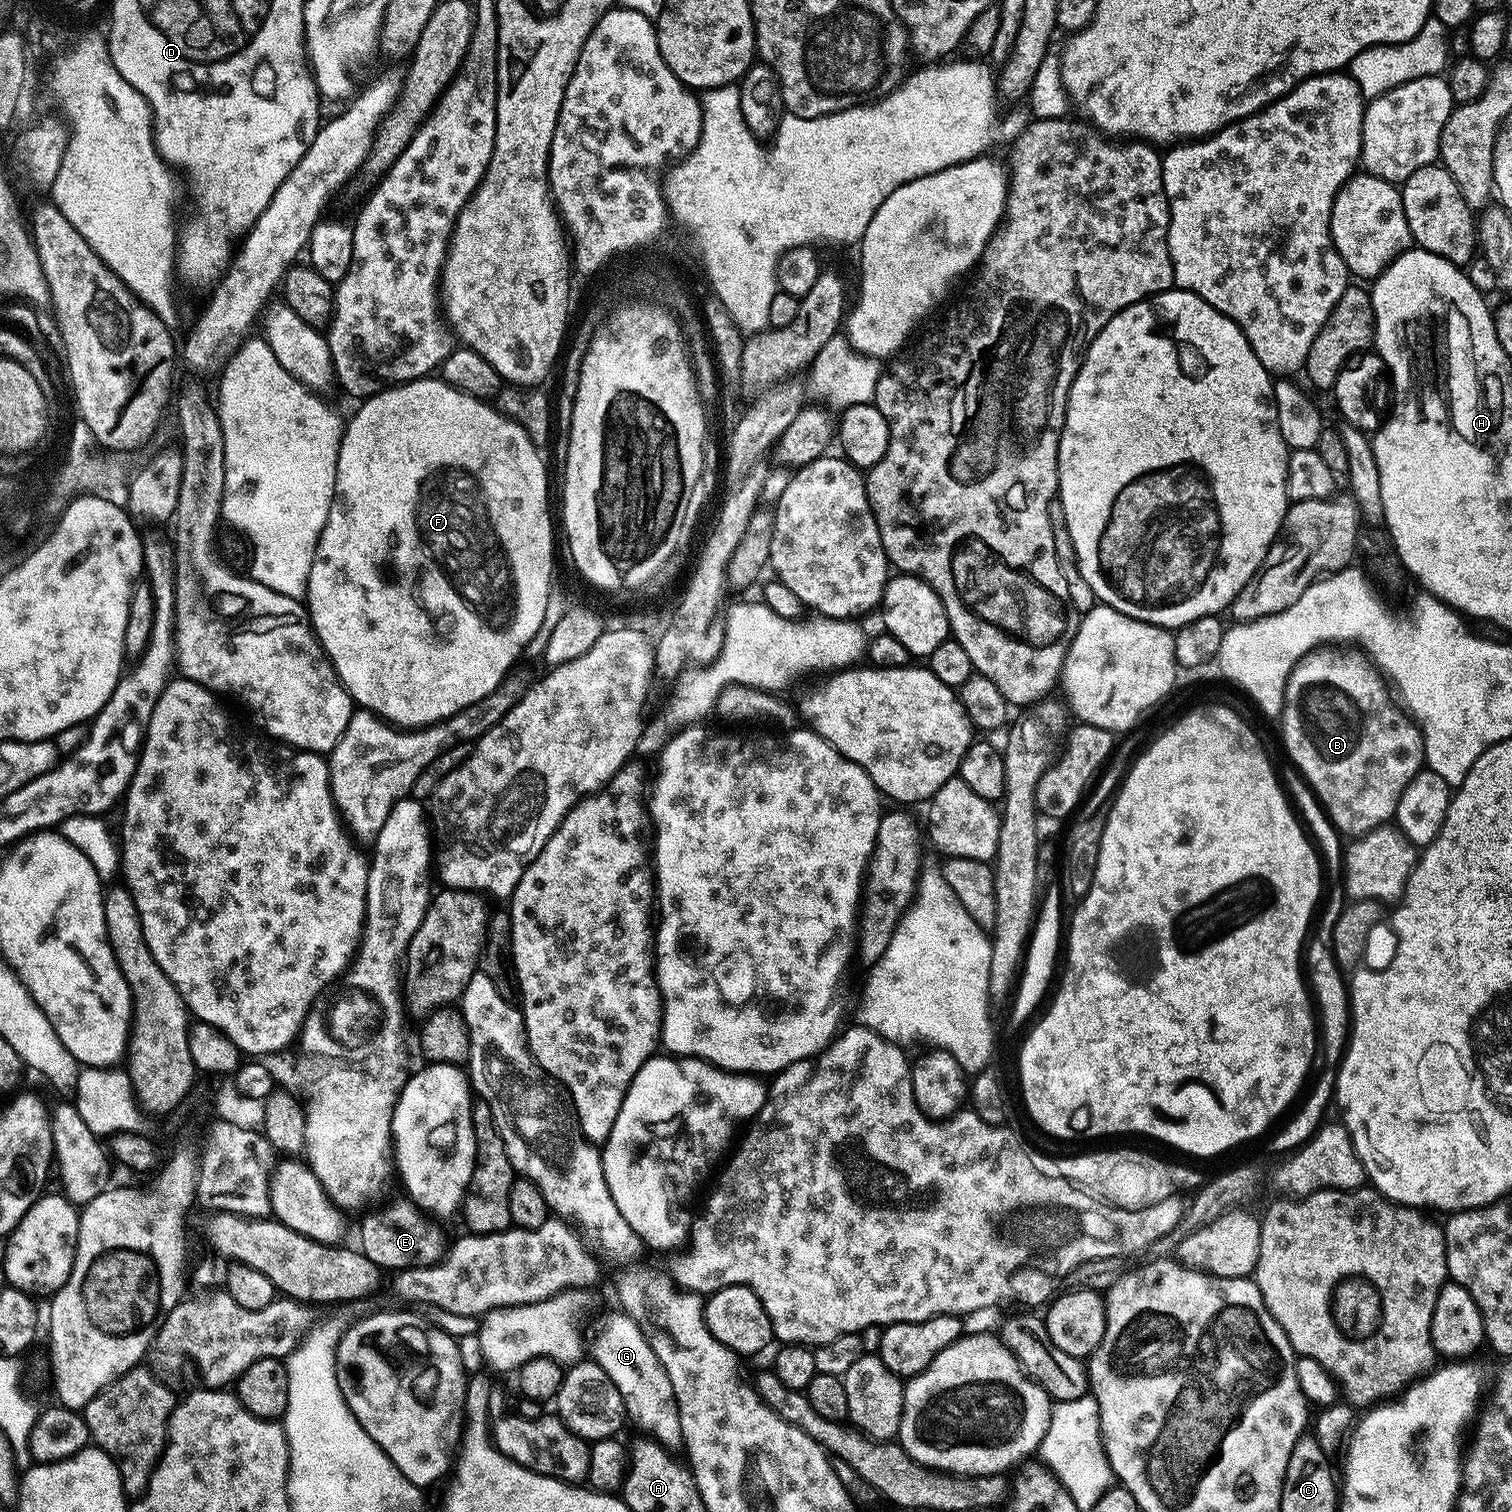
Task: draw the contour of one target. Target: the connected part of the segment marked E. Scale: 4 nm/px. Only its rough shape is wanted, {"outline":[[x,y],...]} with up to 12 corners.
{"outline":[[411,1200],[361,1222],[359,1251],[382,1270],[428,1268],[444,1232]]}

